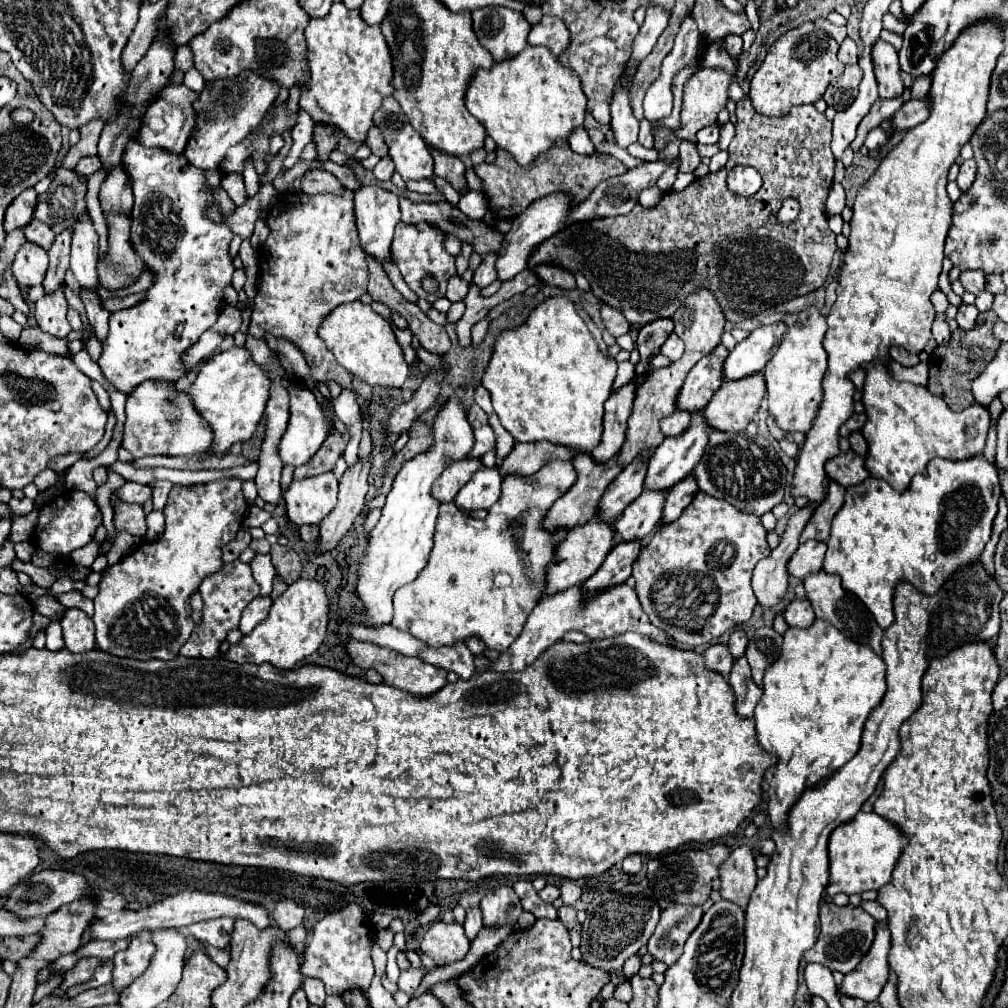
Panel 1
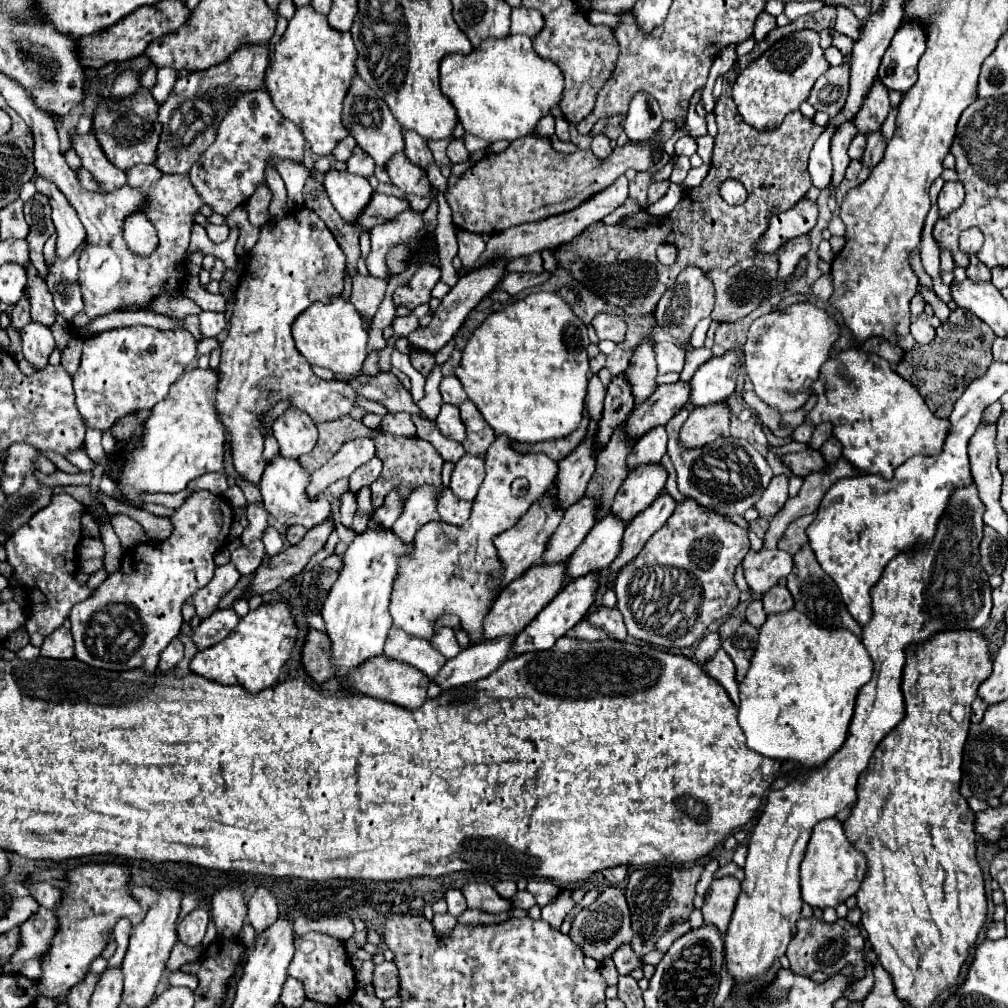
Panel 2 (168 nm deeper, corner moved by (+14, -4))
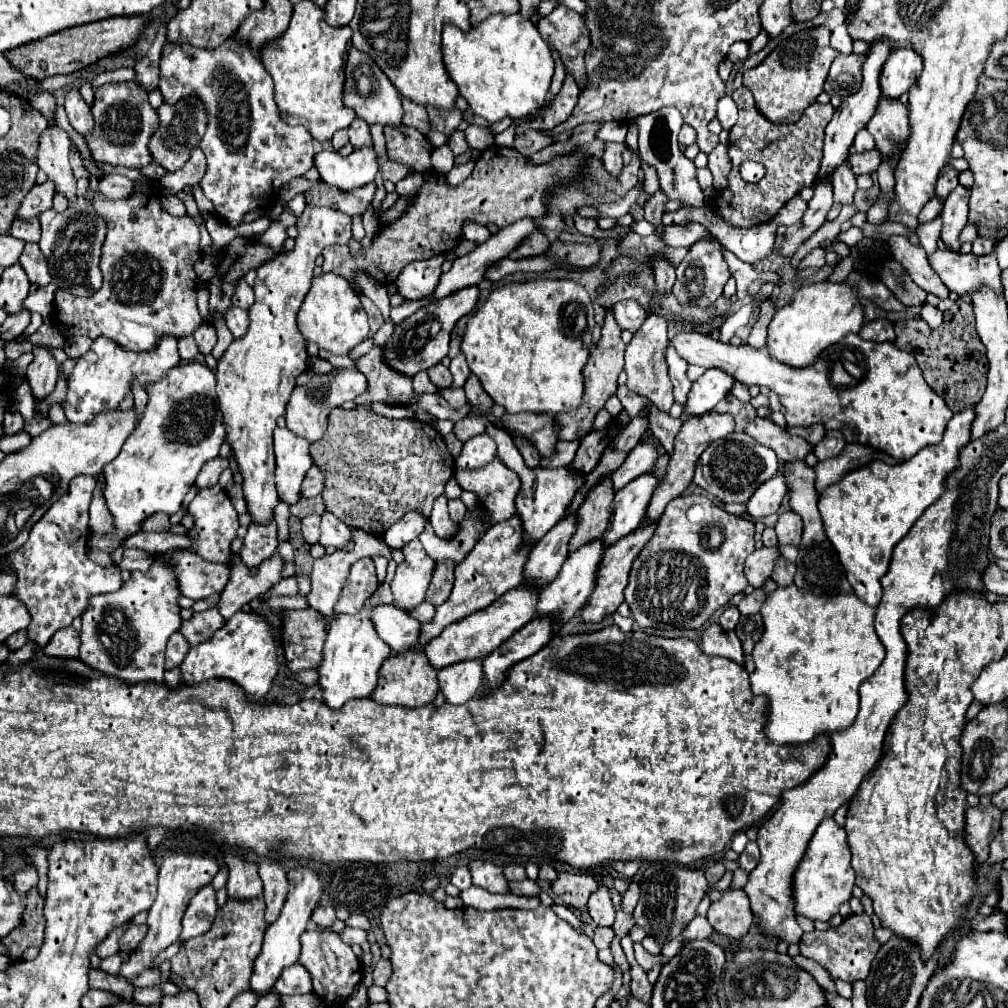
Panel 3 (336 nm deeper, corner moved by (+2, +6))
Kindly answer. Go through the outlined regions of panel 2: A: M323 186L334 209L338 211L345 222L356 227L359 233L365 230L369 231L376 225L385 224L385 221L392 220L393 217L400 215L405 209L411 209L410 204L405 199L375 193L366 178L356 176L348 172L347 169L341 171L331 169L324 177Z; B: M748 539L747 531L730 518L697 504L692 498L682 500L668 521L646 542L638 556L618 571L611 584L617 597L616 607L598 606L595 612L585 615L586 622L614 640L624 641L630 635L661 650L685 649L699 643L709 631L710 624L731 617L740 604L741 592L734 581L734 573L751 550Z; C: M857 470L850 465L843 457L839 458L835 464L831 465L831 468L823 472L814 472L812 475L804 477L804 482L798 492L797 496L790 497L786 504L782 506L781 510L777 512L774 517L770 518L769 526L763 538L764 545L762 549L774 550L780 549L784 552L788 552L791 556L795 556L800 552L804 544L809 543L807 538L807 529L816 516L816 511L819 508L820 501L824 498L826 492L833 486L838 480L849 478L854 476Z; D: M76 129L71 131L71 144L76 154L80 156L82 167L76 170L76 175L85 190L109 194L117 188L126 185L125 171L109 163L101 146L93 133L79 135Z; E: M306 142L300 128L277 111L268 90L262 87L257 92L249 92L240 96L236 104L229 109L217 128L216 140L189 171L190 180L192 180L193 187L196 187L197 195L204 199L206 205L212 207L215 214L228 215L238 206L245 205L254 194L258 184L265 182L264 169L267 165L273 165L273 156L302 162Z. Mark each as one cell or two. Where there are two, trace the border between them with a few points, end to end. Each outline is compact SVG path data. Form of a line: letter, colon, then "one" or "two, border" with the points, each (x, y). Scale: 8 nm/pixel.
A: two, border (374, 193), (358, 216), (358, 224), (365, 229)
B: two, border (616, 606), (623, 617), (624, 626), (629, 634)
C: two, border (815, 512), (794, 519), (777, 542), (778, 548)
D: two, border (82, 167), (91, 174), (101, 192)
E: one

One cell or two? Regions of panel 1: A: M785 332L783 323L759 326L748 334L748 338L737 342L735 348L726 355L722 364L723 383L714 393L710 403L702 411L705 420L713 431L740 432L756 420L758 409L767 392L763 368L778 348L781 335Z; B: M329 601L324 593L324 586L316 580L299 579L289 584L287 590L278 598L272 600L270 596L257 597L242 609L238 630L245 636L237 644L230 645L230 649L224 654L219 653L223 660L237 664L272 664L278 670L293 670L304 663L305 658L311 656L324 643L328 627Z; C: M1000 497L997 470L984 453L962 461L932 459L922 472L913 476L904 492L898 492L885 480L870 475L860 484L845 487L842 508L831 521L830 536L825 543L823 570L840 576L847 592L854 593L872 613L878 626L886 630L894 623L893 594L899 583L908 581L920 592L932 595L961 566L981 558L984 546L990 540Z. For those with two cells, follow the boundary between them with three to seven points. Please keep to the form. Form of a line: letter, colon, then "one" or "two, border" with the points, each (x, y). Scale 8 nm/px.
A: two, border (762, 372), (759, 371), (740, 379), (723, 381)
B: two, border (273, 600), (267, 615), (245, 635)
C: one

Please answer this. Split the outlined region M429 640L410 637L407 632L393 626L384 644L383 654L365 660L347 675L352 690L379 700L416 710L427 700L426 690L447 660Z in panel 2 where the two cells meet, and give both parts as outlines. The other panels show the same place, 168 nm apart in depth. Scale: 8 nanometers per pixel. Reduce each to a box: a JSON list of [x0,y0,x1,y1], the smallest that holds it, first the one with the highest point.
[[383,626,447,680],[347,654,432,710]]

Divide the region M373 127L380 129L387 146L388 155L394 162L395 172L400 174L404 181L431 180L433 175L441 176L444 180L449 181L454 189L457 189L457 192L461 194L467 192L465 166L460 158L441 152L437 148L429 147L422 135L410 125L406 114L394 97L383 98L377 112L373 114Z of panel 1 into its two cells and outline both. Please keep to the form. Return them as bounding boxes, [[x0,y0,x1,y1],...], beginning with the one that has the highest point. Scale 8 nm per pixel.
[[373,97,434,181],[429,147,467,193]]

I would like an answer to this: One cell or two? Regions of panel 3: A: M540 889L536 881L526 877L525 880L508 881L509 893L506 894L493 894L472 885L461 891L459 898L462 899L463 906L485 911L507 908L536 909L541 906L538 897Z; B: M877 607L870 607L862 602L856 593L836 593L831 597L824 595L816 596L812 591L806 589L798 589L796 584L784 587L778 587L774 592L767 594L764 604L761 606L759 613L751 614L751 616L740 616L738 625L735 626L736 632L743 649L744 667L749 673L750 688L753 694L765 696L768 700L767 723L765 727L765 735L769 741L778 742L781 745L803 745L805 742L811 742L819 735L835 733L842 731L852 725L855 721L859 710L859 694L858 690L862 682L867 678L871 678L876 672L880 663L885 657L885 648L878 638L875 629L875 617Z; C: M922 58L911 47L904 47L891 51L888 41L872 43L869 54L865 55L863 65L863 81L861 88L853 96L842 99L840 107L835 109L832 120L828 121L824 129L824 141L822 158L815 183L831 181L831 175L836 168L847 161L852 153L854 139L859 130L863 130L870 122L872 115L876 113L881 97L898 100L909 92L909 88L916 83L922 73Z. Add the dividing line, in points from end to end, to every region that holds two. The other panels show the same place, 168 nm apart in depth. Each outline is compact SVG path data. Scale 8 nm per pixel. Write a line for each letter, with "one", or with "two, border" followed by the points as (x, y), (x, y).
A: two, border (508, 893), (523, 895), (537, 897)
B: two, border (759, 612), (763, 622), (763, 631), (752, 648), (751, 657), (754, 669), (749, 673)
C: two, border (892, 51), (887, 56), (879, 72), (878, 82), (881, 96)

